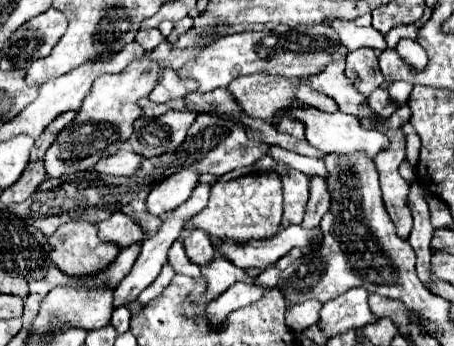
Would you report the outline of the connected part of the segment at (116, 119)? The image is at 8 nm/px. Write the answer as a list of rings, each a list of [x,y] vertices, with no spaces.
[[[139,29],[135,41],[139,41],[147,49],[145,57],[141,61],[135,61],[135,65],[131,65],[127,73],[103,75],[93,83],[91,93],[83,99],[83,105],[77,111],[71,125],[67,125],[57,135],[57,139],[43,157],[47,179],[59,179],[65,175],[73,175],[77,171],[89,171],[101,157],[117,153],[117,149],[131,137],[135,119],[143,115],[143,111],[135,105],[135,101],[147,97],[151,89],[157,85],[159,67],[151,61],[149,55],[159,43],[167,39],[161,35],[159,29]]]

